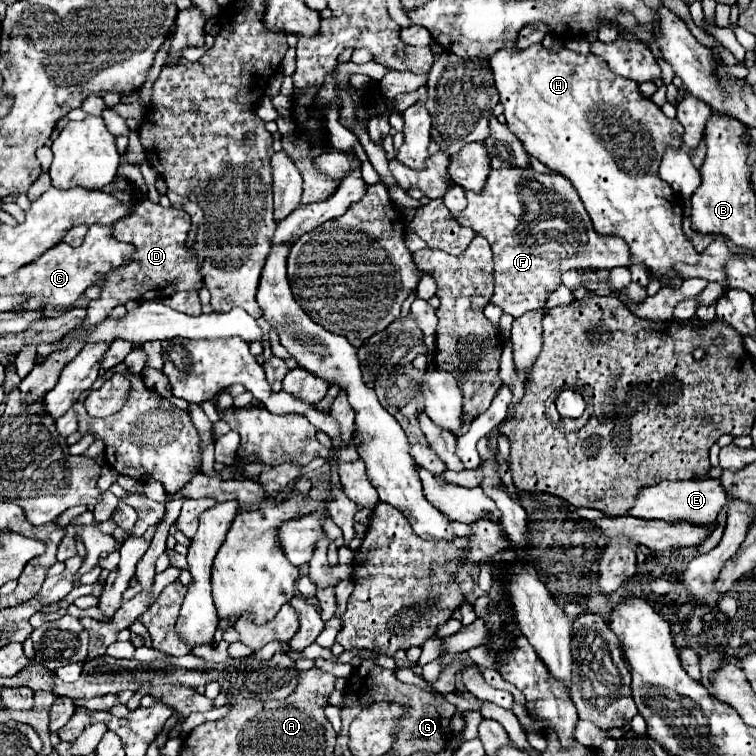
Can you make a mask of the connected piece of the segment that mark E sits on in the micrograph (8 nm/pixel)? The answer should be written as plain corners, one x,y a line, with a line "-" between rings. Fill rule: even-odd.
717,478
707,480
683,480
683,482
659,482
651,488
643,488
637,504
629,512
635,518
645,520
665,520
665,522
695,522
695,524
709,524
715,522
725,500
725,490

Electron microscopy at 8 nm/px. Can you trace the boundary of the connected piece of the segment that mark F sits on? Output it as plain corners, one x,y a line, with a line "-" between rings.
531,168
491,170
483,192
479,194
467,192
467,202
469,202
467,208
459,216
455,216
455,220
461,226
469,226
477,234
483,234
483,238
487,238
495,262
495,294
491,298
491,304
501,306
501,310
505,314
511,314
513,318
529,310
541,310
545,306
549,292
553,292
561,284
561,274
567,270
579,270
579,268
611,270
615,266
631,264
629,248
625,240
597,234
595,228
591,226
589,214
583,208
583,202
579,200
579,194
571,186
571,182
567,182
567,178
563,178
557,172
539,174

